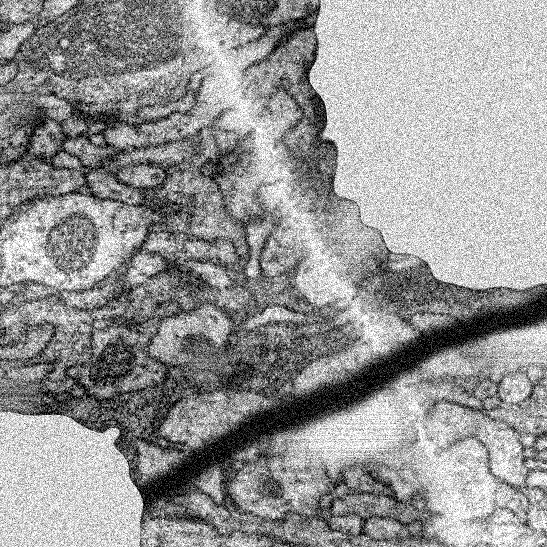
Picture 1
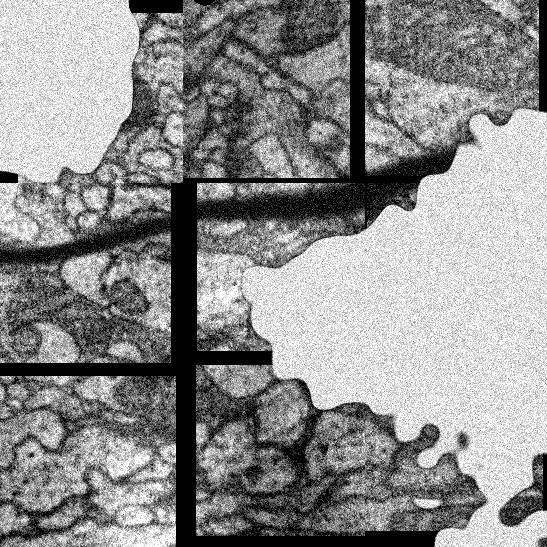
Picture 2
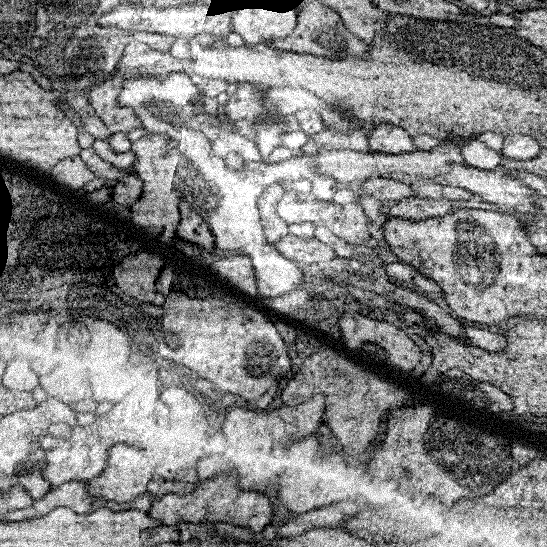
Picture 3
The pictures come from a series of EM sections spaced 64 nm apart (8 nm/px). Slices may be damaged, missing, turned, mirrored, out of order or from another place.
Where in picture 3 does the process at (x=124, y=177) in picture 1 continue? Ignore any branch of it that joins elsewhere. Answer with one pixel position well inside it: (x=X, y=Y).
(x=381, y=188)

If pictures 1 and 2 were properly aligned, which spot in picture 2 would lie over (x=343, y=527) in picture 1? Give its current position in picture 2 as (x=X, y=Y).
(x=171, y=518)

